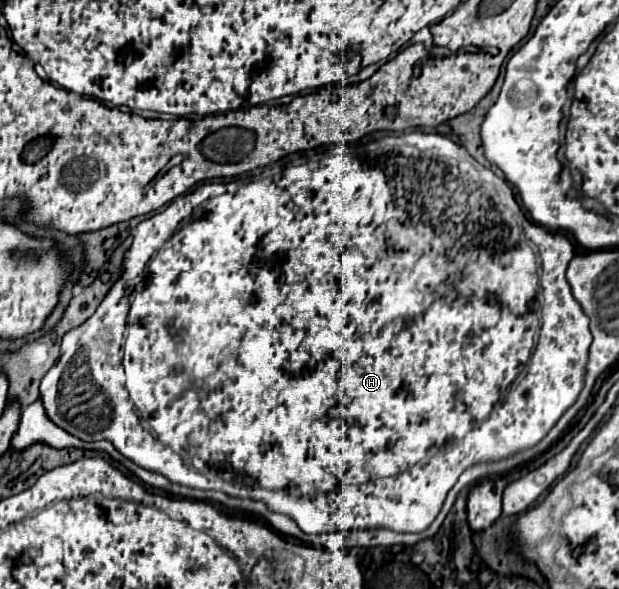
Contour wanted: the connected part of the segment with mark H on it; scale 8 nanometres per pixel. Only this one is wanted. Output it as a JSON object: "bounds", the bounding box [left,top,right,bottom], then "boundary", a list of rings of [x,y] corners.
{"bounds":[40,132,592,534],"boundary":[[[406,132],[406,134],[400,134],[400,136],[384,136],[384,138],[374,140],[370,144],[332,146],[332,152],[324,152],[320,156],[314,156],[312,160],[304,160],[300,166],[286,164],[278,174],[268,176],[268,178],[260,178],[260,180],[252,180],[252,182],[230,182],[227,184],[205,182],[198,189],[194,190],[192,194],[178,196],[162,212],[156,212],[154,216],[142,220],[136,226],[134,242],[132,242],[130,250],[126,252],[122,278],[106,294],[106,298],[98,306],[98,310],[92,314],[92,318],[88,318],[82,326],[70,330],[64,336],[62,346],[60,346],[58,362],[42,378],[40,400],[44,402],[44,410],[46,410],[48,418],[56,426],[66,430],[68,434],[72,434],[72,436],[76,436],[80,440],[86,440],[86,442],[108,440],[126,458],[134,460],[142,468],[148,468],[148,470],[154,470],[154,472],[160,472],[164,476],[168,476],[170,482],[192,486],[192,488],[200,488],[200,490],[222,490],[228,496],[236,496],[236,498],[264,500],[270,510],[280,512],[280,514],[288,514],[292,520],[296,520],[300,530],[304,530],[306,534],[350,532],[350,530],[366,530],[366,528],[390,528],[394,532],[422,532],[422,530],[426,530],[432,524],[432,520],[436,518],[436,514],[440,512],[440,508],[444,504],[444,498],[446,498],[448,490],[456,484],[458,476],[468,466],[484,462],[484,460],[508,458],[508,456],[512,456],[512,454],[516,454],[520,450],[532,448],[536,442],[540,442],[548,434],[548,430],[558,422],[558,418],[564,414],[564,410],[568,410],[568,406],[572,406],[576,402],[576,398],[578,398],[578,394],[580,394],[580,390],[584,386],[588,348],[592,344],[592,334],[590,334],[590,328],[588,328],[590,320],[584,314],[584,310],[580,308],[580,304],[574,302],[570,286],[568,286],[566,276],[564,276],[566,268],[568,268],[568,264],[570,264],[570,260],[574,256],[574,246],[568,242],[566,236],[562,236],[558,232],[550,232],[546,228],[534,224],[534,222],[528,222],[525,215],[521,213],[524,212],[516,202],[509,184],[504,179],[498,177],[492,170],[484,168],[482,164],[478,164],[466,152],[466,148],[458,146],[450,138],[440,136],[440,134],[424,134],[424,132]]]}

